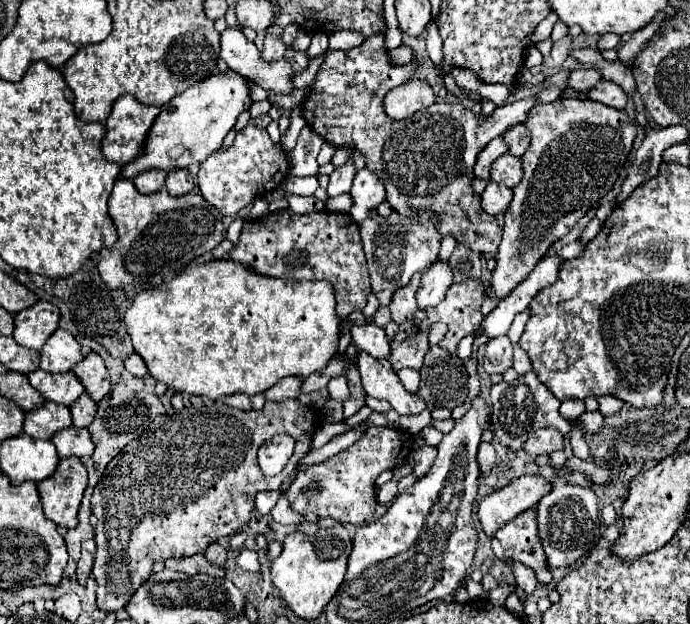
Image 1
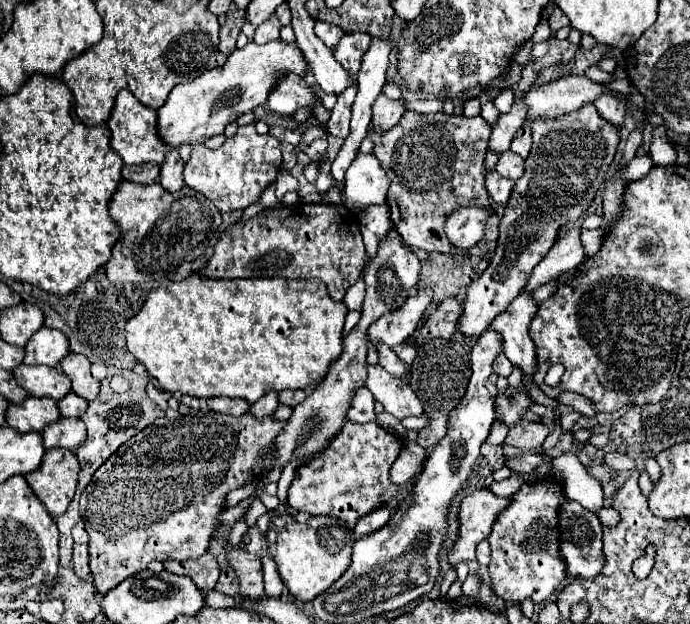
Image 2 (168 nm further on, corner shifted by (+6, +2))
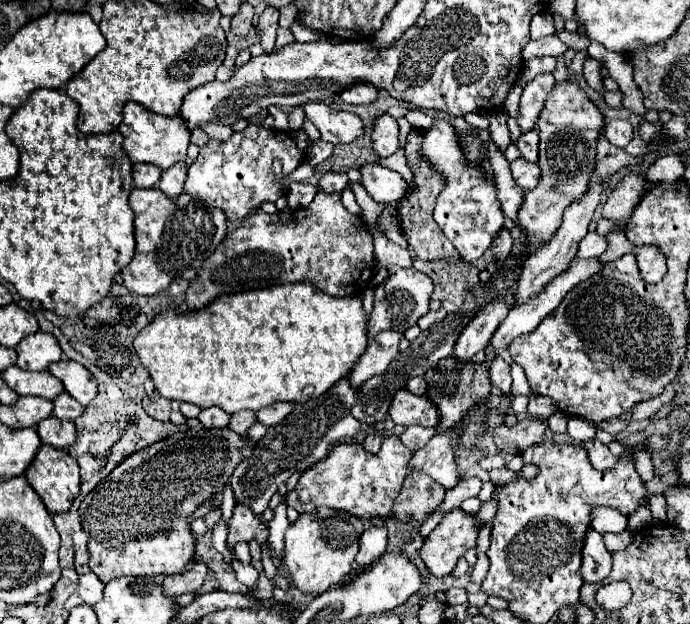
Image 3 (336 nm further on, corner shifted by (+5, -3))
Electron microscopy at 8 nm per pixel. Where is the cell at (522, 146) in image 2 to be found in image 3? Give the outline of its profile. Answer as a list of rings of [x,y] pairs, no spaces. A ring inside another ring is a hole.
[[[536,128],[524,132],[516,146],[522,152],[522,158],[526,158],[530,162],[536,162],[538,160],[538,132],[536,132]]]

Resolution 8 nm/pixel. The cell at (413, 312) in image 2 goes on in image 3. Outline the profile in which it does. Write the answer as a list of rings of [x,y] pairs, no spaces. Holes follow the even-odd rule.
[[[394,330],[380,332],[370,342],[370,346],[364,352],[364,356],[358,360],[356,368],[352,368],[352,372],[348,374],[350,386],[358,390],[372,376],[384,374],[386,368],[390,366],[390,362],[394,360],[394,356],[398,354],[398,340],[400,338],[402,338],[402,334],[394,332]]]

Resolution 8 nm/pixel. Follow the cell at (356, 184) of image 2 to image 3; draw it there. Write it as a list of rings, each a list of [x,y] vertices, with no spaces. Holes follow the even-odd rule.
[[[366,164],[362,168],[362,184],[376,202],[384,204],[400,200],[408,190],[404,178],[398,172],[378,164]]]

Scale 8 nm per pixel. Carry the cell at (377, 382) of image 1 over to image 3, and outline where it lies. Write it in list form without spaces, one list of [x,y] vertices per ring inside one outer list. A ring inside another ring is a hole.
[[[398,390],[390,404],[390,418],[398,426],[426,426],[436,428],[440,422],[440,414],[436,412],[436,406],[422,396],[414,396],[408,390]]]

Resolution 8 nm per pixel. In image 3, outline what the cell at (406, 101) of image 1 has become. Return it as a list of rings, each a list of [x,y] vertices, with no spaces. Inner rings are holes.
[[[378,116],[372,130],[372,148],[382,158],[392,156],[398,150],[398,124],[392,116]]]

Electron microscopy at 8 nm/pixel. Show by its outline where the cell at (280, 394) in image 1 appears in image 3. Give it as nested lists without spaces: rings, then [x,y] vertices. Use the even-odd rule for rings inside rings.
[[[238,412],[238,414],[230,416],[228,428],[232,432],[236,432],[236,434],[244,434],[254,422],[256,422],[256,414],[254,412]]]

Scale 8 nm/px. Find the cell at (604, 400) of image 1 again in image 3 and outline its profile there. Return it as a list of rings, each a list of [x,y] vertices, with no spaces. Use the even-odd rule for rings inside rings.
[[[536,394],[530,396],[530,402],[528,402],[528,414],[538,416],[540,420],[546,420],[546,418],[548,418],[550,414],[554,414],[554,412],[558,412],[558,410],[556,410],[556,406],[554,406],[552,400],[540,398],[540,396],[536,396]]]

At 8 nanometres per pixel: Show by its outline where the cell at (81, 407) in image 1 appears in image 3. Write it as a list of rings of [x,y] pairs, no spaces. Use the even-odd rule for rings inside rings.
[[[62,392],[60,396],[56,396],[56,400],[52,400],[52,404],[54,404],[54,410],[52,410],[52,414],[56,416],[56,418],[60,418],[60,420],[76,420],[80,414],[82,414],[82,406],[72,398],[72,396],[68,396],[66,392]]]

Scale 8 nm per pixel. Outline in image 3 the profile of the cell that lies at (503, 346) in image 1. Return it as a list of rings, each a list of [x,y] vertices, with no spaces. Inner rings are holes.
[[[496,358],[492,368],[490,368],[490,380],[494,386],[498,386],[504,394],[510,392],[510,386],[512,386],[512,376],[510,376],[510,366],[506,360],[502,358]]]

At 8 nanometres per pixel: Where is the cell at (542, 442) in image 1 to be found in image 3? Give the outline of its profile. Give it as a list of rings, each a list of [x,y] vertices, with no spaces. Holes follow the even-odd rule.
[[[522,418],[516,426],[508,428],[508,426],[498,426],[492,432],[494,444],[498,446],[500,452],[504,454],[512,454],[518,456],[524,452],[524,448],[534,446],[538,442],[542,442],[544,438],[544,424],[538,418]]]

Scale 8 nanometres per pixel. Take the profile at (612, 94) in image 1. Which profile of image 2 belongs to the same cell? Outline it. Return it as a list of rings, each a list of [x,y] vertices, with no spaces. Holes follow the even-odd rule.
[[[603,93],[599,99],[595,99],[593,105],[597,107],[599,115],[603,115],[603,119],[607,119],[609,123],[613,123],[617,127],[623,125],[623,117],[625,117],[627,109],[619,99],[615,99],[613,93]]]

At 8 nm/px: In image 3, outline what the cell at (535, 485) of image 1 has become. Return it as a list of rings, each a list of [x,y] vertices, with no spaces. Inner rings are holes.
[[[460,508],[444,514],[442,522],[430,532],[420,548],[420,558],[424,560],[428,572],[436,578],[448,576],[458,558],[476,546],[478,530],[474,516],[462,512]]]

